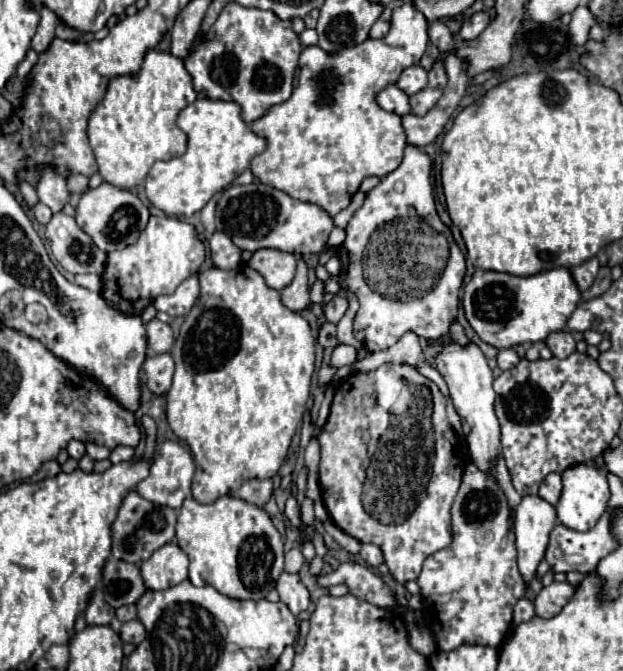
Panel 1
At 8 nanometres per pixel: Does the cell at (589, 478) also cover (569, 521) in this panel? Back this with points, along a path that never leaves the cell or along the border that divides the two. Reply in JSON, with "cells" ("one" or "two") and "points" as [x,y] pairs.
{"cells":"one","points":[[570,498]]}

